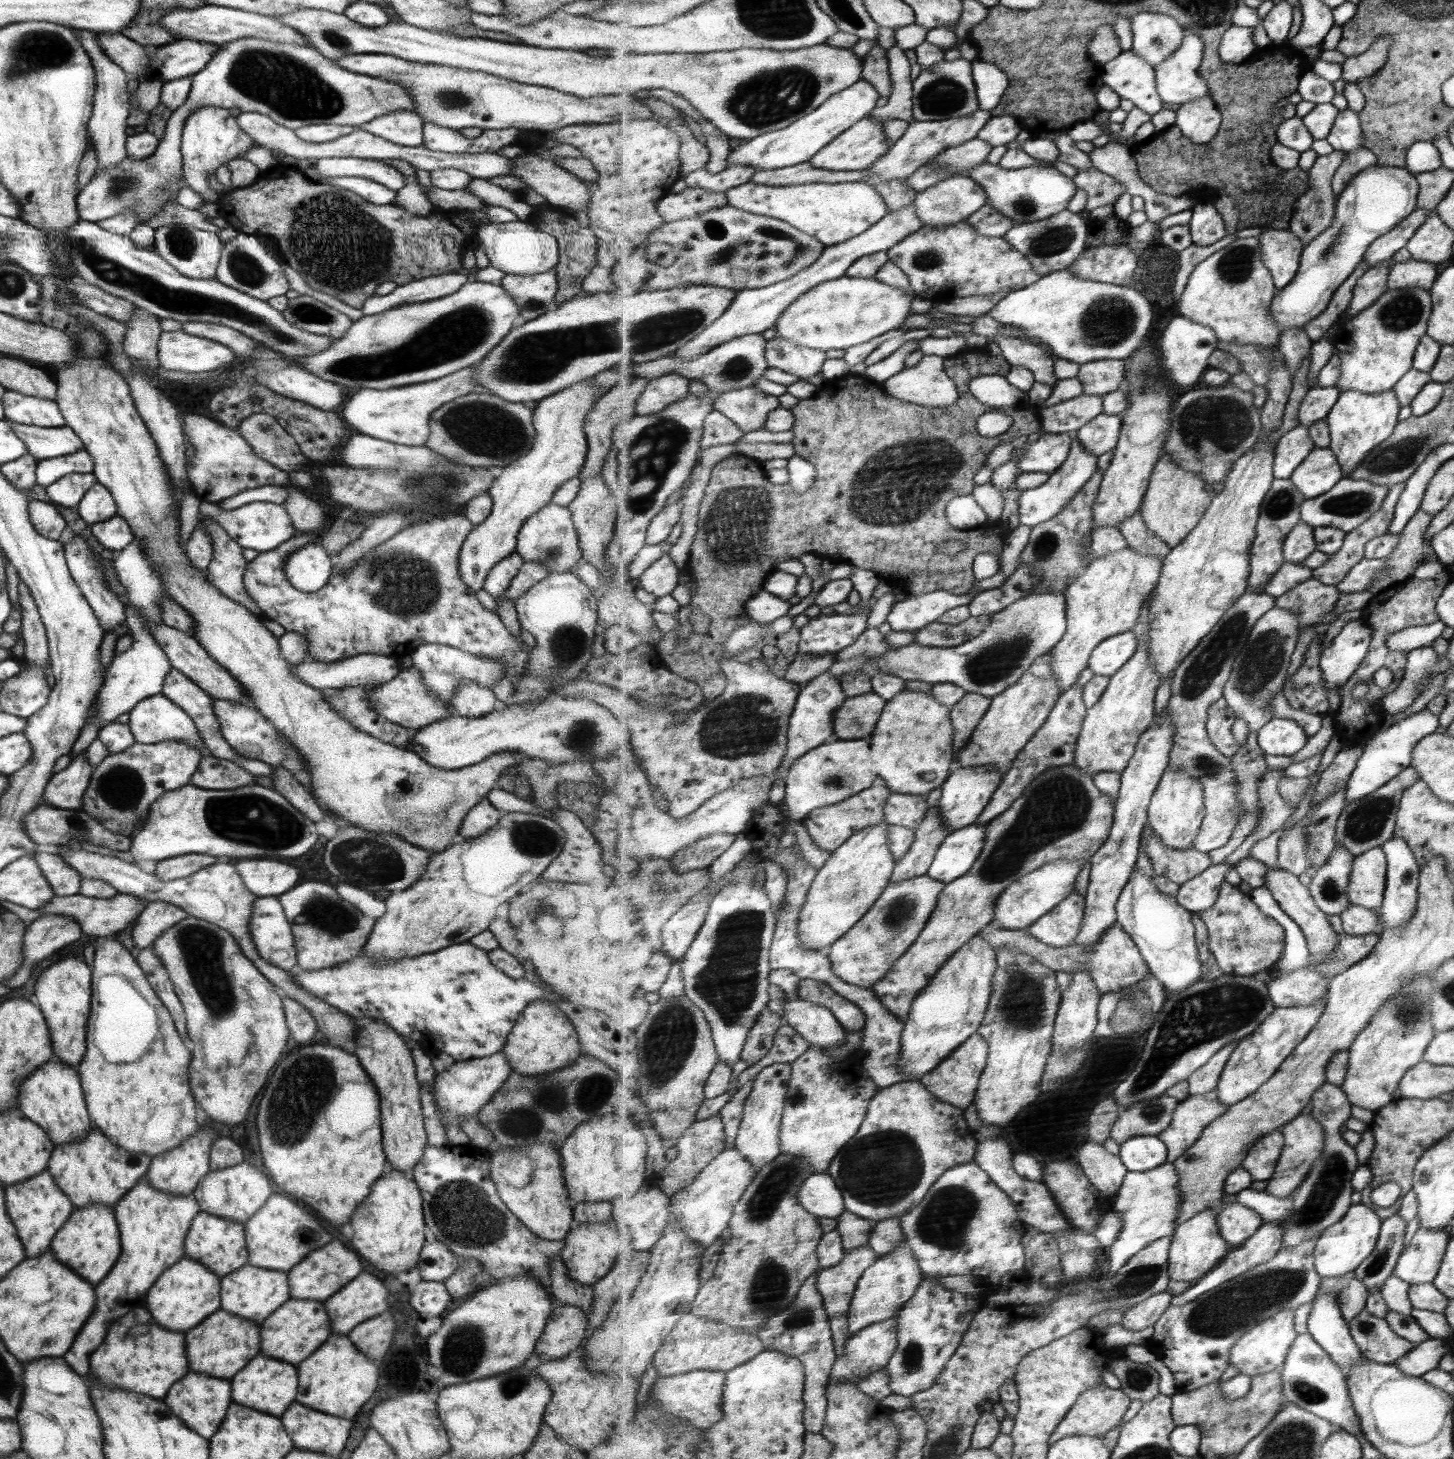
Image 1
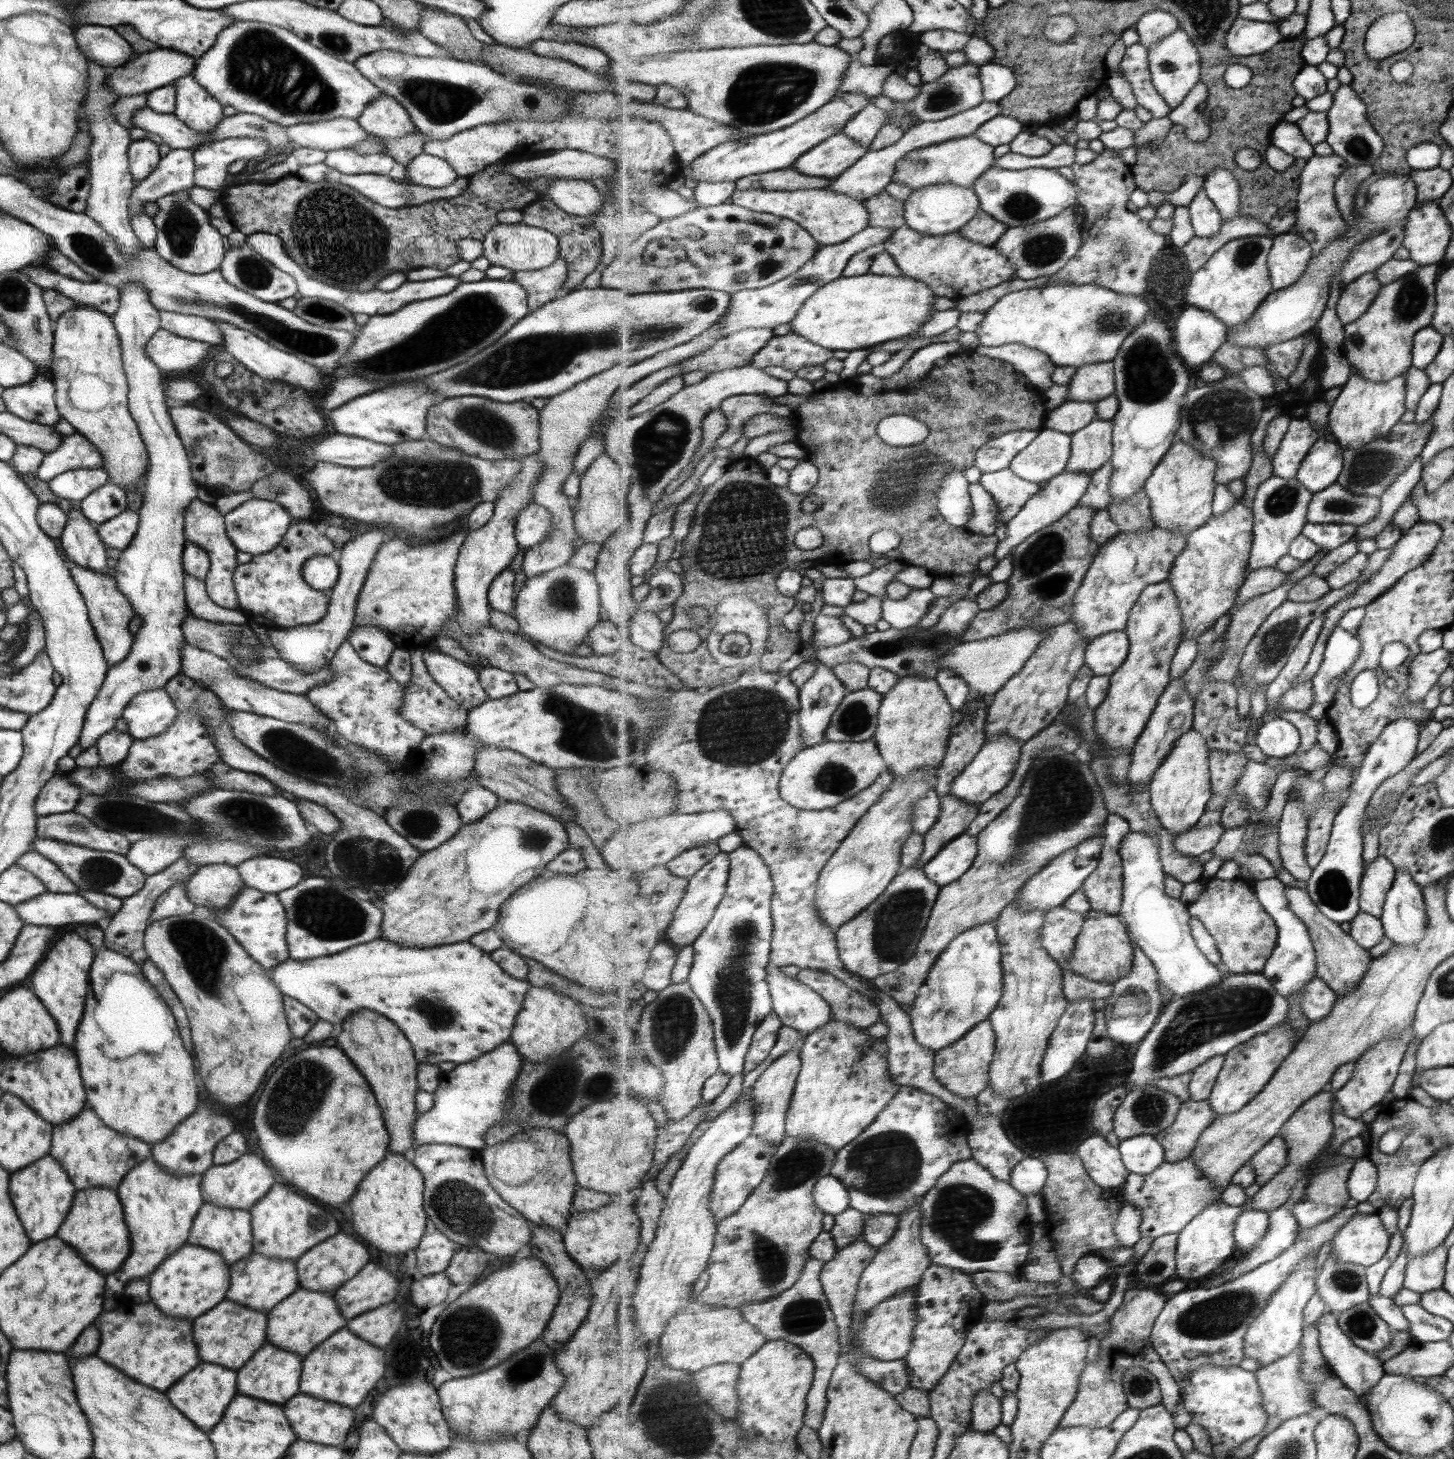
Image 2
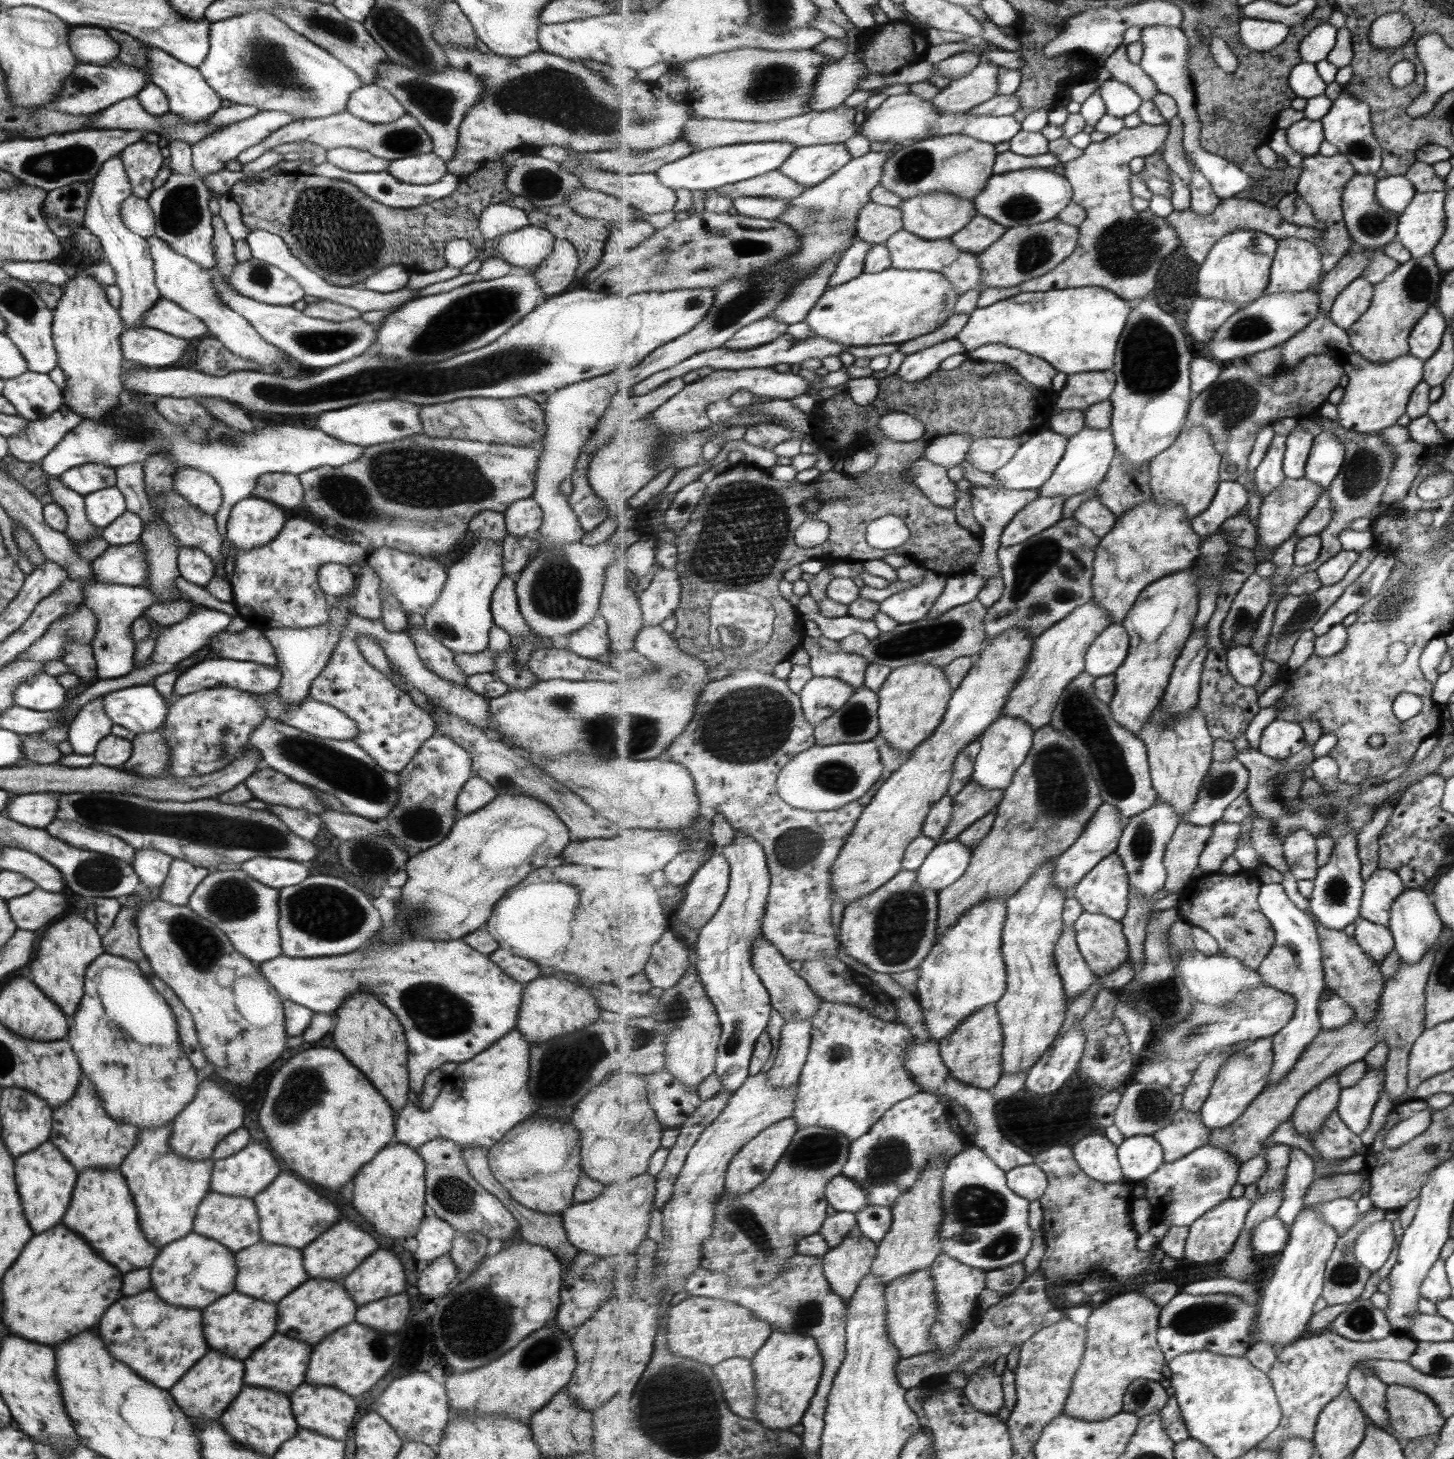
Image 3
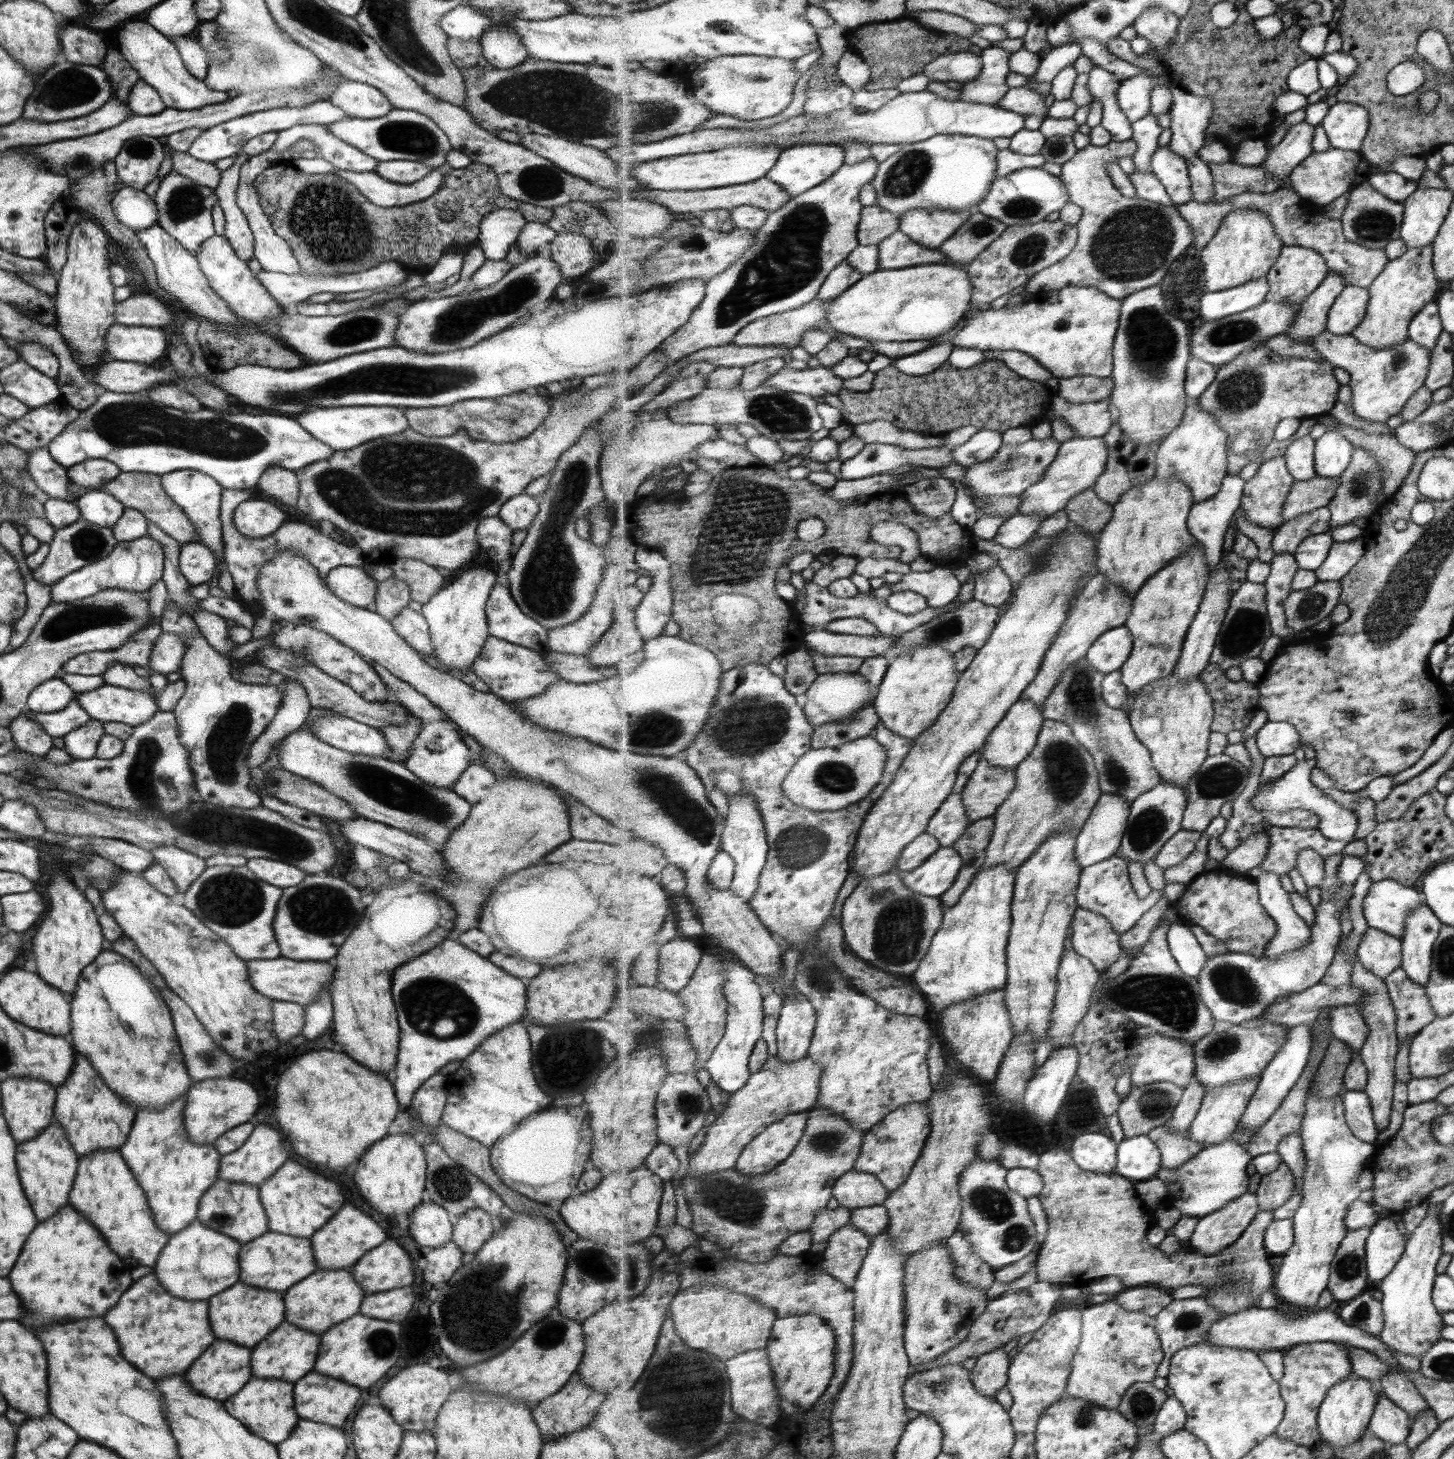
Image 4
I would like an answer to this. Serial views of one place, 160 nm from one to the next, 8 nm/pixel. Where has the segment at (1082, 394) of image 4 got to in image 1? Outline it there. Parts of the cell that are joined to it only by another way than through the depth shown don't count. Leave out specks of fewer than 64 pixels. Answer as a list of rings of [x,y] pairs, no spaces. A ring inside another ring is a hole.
[[[1105,359],[1089,362],[1081,365],[1077,377],[1085,393],[1103,397],[1123,389],[1126,380],[1125,361]]]

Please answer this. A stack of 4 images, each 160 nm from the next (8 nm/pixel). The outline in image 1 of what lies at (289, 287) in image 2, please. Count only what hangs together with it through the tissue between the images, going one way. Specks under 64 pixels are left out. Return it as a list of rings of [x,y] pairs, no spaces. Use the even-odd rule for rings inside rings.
[[[237,233],[235,238],[222,242],[215,279],[224,286],[261,301],[284,296],[290,290],[280,264],[265,250],[259,236],[245,233]]]

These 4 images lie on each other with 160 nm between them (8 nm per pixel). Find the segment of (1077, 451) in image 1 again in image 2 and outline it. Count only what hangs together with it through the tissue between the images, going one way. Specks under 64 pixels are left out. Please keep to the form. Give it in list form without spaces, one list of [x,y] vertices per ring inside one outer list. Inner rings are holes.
[[[1065,469],[1061,474],[1048,480],[1045,488],[1042,488],[1037,494],[1027,501],[1027,504],[1021,509],[1021,512],[1006,522],[1006,532],[1003,541],[997,546],[995,550],[995,560],[997,562],[1007,559],[1007,556],[1012,556],[1015,548],[1022,542],[1025,542],[1032,534],[1047,528],[1054,522],[1060,521],[1071,510],[1075,509],[1080,504],[1081,498],[1088,492],[1089,483],[1092,481],[1092,476],[1089,473],[1082,473],[1077,471],[1068,471]]]

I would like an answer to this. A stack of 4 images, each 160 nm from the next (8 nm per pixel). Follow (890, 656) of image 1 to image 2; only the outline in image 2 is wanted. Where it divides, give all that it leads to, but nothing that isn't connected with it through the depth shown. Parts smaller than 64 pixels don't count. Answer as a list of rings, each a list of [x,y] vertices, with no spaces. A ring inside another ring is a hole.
[[[1023,625],[1018,631],[997,635],[990,639],[959,643],[940,660],[940,668],[952,668],[967,681],[974,693],[993,697],[1035,654],[1038,645],[1043,642],[1044,631],[1033,625]]]

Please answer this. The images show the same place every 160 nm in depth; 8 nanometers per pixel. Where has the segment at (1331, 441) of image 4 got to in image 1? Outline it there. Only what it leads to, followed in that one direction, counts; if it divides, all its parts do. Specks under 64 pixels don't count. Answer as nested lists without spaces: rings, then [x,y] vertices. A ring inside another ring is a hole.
[[[1317,447],[1292,474],[1295,486],[1306,499],[1328,493],[1344,477],[1337,455],[1331,447]]]

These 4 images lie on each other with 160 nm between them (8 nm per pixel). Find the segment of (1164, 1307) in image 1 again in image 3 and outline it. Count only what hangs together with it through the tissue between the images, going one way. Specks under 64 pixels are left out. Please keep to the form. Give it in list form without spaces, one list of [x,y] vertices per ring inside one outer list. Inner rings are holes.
[[[1129,1292],[1115,1296],[1092,1308],[1086,1324],[1088,1344],[1086,1345],[1084,1360],[1073,1380],[1071,1395],[1069,1395],[1068,1404],[1064,1410],[1065,1414],[1089,1422],[1105,1420],[1124,1411],[1124,1398],[1128,1393],[1128,1387],[1134,1381],[1139,1378],[1147,1378],[1147,1380],[1161,1383],[1169,1380],[1168,1375],[1166,1375],[1166,1356],[1164,1351],[1160,1349],[1157,1338],[1162,1309],[1153,1301],[1140,1292]]]

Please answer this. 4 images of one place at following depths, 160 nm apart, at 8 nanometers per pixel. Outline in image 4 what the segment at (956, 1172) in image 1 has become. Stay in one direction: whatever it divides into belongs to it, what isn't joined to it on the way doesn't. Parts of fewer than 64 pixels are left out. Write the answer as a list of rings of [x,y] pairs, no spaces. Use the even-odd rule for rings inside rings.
[[[977,1157],[960,1176],[963,1214],[958,1230],[968,1232],[969,1241],[981,1259],[996,1270],[1015,1264],[1033,1253],[1038,1232],[1028,1209],[1028,1198],[1008,1185],[1008,1169],[999,1161]]]

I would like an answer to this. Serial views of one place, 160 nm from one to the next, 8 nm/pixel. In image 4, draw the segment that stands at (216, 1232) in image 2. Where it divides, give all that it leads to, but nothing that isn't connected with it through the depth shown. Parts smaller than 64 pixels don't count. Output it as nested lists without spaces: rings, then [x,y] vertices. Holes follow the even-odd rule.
[[[217,1179],[202,1195],[197,1205],[196,1219],[205,1228],[245,1244],[268,1232],[267,1219],[259,1200],[258,1186],[237,1184]]]

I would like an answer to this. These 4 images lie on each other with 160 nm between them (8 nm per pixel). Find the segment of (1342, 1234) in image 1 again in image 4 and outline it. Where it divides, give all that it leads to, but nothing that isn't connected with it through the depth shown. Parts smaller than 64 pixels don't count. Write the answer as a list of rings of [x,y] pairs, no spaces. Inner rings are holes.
[[[1382,1213],[1381,1218],[1372,1228],[1372,1233],[1369,1235],[1367,1245],[1367,1260],[1368,1260],[1368,1278],[1372,1284],[1380,1284],[1385,1281],[1385,1278],[1392,1274],[1395,1266],[1403,1258],[1407,1248],[1407,1234],[1401,1234],[1399,1226],[1389,1219],[1389,1213]]]

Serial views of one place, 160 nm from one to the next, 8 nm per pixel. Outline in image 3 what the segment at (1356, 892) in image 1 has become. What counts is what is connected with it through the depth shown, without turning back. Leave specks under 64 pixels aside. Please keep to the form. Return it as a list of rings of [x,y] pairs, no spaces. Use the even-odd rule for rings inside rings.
[[[1379,867],[1372,877],[1365,881],[1361,917],[1389,926],[1393,904],[1405,889],[1407,888],[1400,874]]]

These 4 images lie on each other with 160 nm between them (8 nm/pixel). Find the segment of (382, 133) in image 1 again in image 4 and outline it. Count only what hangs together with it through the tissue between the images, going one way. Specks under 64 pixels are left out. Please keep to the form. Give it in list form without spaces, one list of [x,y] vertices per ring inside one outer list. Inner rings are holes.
[[[344,79],[336,86],[329,102],[351,118],[375,119],[385,116],[392,109],[390,102],[379,90]]]

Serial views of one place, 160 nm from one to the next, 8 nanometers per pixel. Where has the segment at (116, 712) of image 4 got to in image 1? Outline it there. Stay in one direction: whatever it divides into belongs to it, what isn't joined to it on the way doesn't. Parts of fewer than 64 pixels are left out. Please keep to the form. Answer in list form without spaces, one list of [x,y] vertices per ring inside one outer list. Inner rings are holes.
[[[161,693],[139,701],[128,712],[126,725],[130,728],[135,743],[147,745],[164,741],[184,742],[201,750],[202,754],[208,754],[205,743],[201,740],[197,727],[189,715]]]

